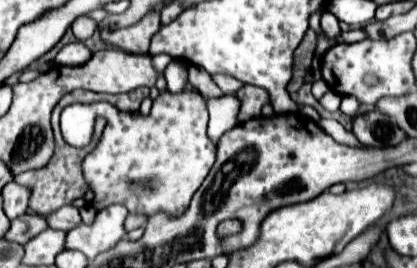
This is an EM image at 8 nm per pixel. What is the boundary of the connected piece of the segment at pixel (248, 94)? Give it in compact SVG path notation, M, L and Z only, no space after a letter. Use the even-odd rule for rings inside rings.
M244 85L238 93L236 93L242 101L242 107L240 107L240 123L248 121L248 119L254 119L256 115L260 115L260 109L268 103L268 91L262 89L262 87L254 87L254 85Z

